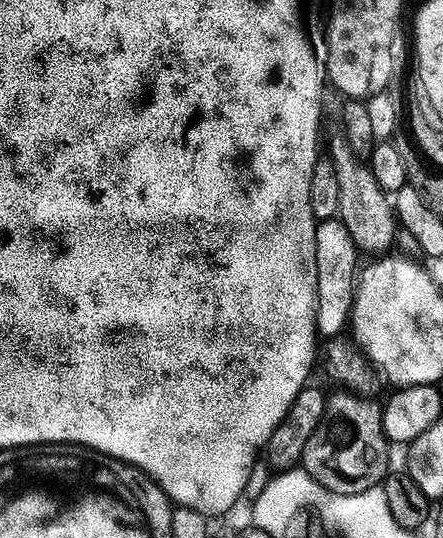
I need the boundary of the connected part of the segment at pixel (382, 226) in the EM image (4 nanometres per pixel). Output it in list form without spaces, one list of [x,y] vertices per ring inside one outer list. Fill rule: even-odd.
[[[339,141],[332,147],[330,158],[338,173],[338,218],[349,230],[357,252],[369,251],[372,257],[380,257],[392,247],[398,235],[398,220],[391,198],[374,181],[372,168],[356,158],[347,142]]]

